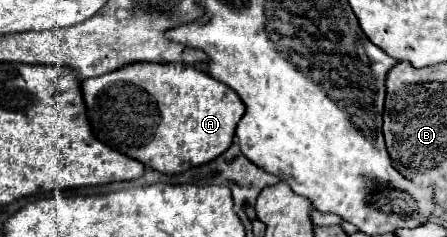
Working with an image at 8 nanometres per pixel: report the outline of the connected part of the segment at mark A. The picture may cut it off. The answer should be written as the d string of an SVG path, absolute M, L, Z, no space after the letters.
M128 64L122 70L82 80L82 94L94 136L100 142L164 174L182 174L224 154L230 148L234 130L246 110L244 102L232 88L196 66L182 68L182 64Z

